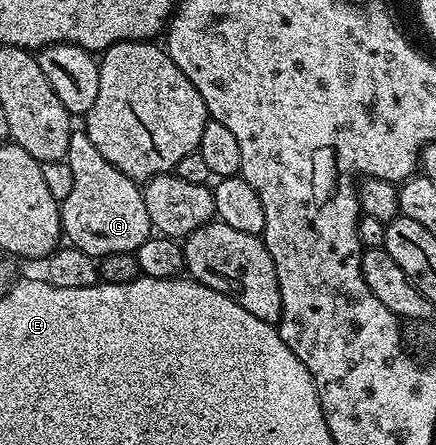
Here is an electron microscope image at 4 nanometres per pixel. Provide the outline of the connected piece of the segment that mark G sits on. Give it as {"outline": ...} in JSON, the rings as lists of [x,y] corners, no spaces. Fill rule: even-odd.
{"outline":[[[72,130],[65,161],[69,169],[73,169],[73,189],[69,192],[69,197],[61,201],[63,235],[70,246],[81,249],[92,257],[102,257],[109,253],[136,252],[146,239],[152,238],[153,228],[149,221],[149,213],[145,209],[140,184],[125,177],[125,173],[121,173],[119,169],[109,165],[109,161],[105,161],[105,157],[97,153],[97,145],[89,141],[86,130]]]}

